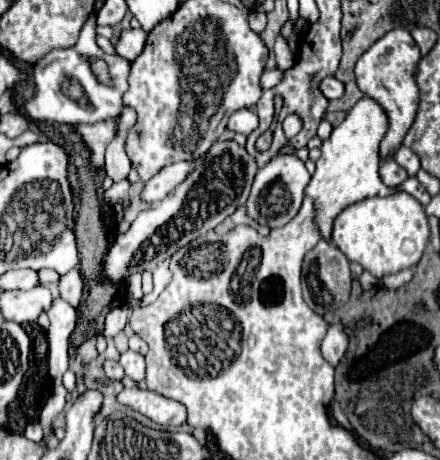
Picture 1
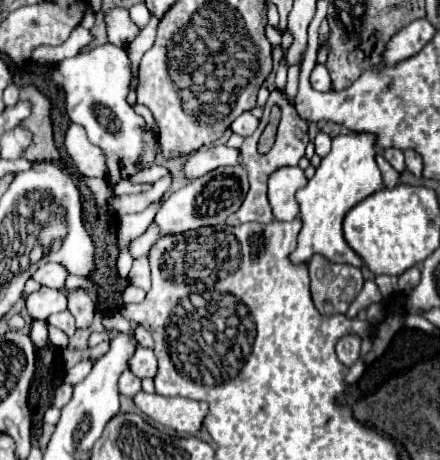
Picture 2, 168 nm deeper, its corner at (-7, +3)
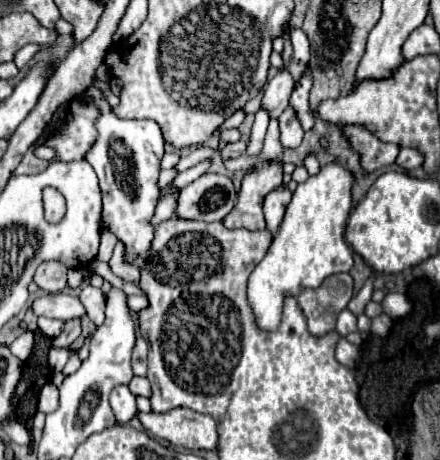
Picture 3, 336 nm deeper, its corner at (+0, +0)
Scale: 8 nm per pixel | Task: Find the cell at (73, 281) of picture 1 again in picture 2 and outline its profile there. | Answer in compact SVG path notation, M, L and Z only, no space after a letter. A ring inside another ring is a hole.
M78 287L68 295L68 309L74 315L78 329L90 327L92 317L94 317L94 303L84 287Z

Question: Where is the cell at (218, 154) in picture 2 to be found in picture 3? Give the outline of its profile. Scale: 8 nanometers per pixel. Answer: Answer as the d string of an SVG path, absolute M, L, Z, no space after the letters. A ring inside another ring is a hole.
M239 140L239 142L227 144L227 146L223 148L221 156L223 156L223 158L237 158L237 156L241 156L241 154L245 152L245 148L247 148L247 142L245 142L245 140Z

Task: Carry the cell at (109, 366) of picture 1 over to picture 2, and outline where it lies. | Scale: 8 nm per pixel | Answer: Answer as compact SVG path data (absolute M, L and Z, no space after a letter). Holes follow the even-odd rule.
M128 369L120 375L118 385L120 385L120 393L128 395L128 397L134 397L140 391L140 379L132 371L128 371Z

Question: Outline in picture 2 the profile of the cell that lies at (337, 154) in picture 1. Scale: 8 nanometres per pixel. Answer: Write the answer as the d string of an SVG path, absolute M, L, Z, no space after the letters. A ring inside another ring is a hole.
M348 133L332 139L332 151L322 159L316 175L296 193L302 215L302 231L298 235L298 247L290 255L294 263L310 261L314 253L322 253L336 263L348 263L362 267L362 259L344 241L342 223L344 215L368 195L384 187L380 167L376 163L376 135L374 133Z

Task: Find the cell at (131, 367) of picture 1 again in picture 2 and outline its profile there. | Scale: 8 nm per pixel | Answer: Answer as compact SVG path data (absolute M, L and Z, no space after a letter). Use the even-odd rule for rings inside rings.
M136 343L136 353L130 357L130 371L144 379L144 377L154 377L156 375L156 357L154 351L148 347L142 347Z

